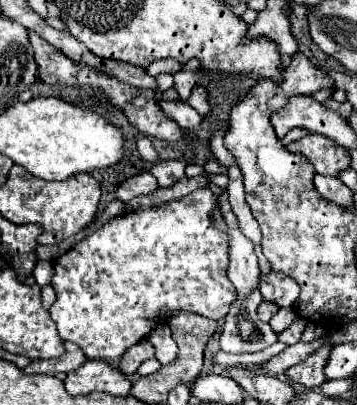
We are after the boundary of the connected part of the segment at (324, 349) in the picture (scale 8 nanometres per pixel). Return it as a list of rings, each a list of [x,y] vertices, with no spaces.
[[[323,344],[313,354],[309,354],[309,358],[301,360],[301,364],[287,368],[285,376],[307,388],[319,388],[325,382],[323,368],[325,368],[325,360],[329,358],[329,352],[331,352],[331,344]]]

